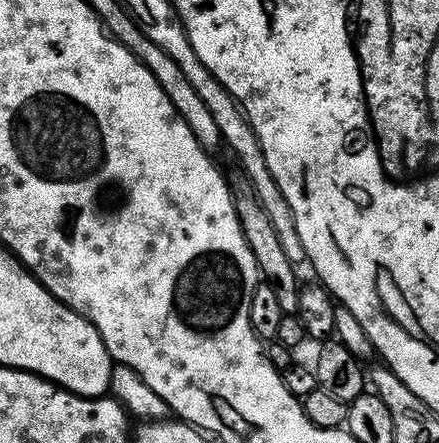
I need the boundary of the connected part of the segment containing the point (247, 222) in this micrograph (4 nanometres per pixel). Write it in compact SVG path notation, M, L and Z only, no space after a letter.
M232 165L231 168L226 168L225 178L231 189L231 201L235 205L235 212L239 218L243 236L257 261L260 276L270 283L273 293L277 293L277 301L281 301L281 309L284 313L298 312L300 310L301 283L295 280L291 259L283 249L283 239L279 236L279 231L275 228L270 213L263 208L266 207L264 200L259 198L259 193L255 190L250 179L247 178L247 174L238 166Z

